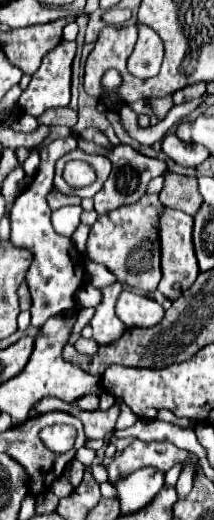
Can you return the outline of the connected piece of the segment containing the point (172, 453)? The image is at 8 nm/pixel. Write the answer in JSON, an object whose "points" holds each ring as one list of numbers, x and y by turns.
{"points":[[135,439,121,455,113,457,113,461,105,465,105,469,109,473,109,479,117,481,117,479,123,479,125,475,133,473,135,469,147,467,147,465,153,465,159,471,169,471,173,467,173,461,183,463,187,457,191,457,197,463,193,453,177,449,169,441,149,441,149,443,145,443,145,441]]}

